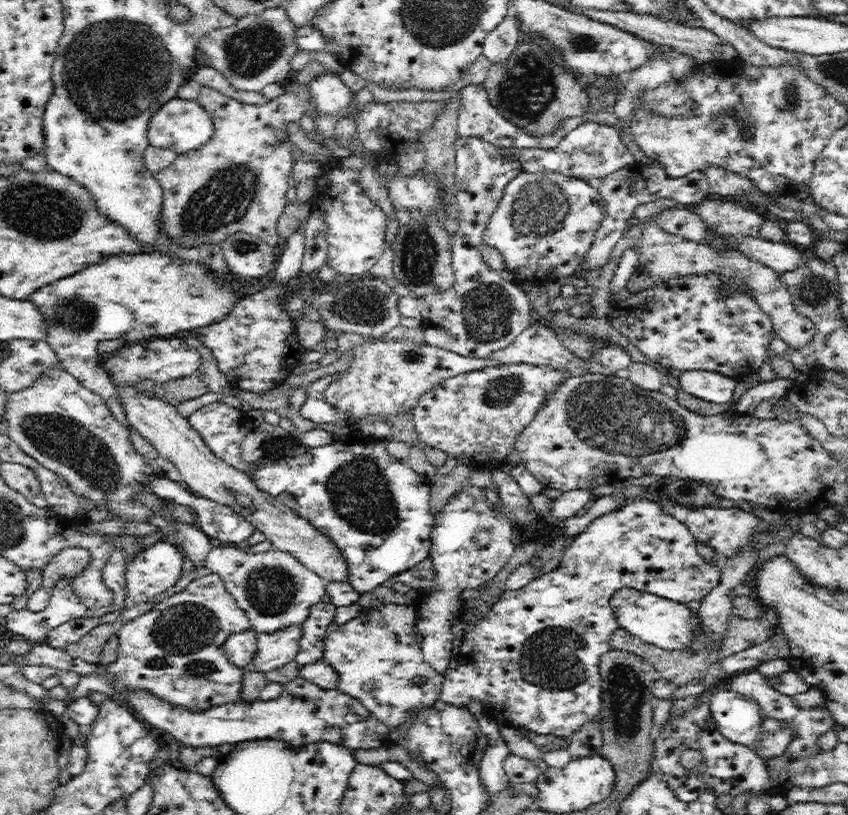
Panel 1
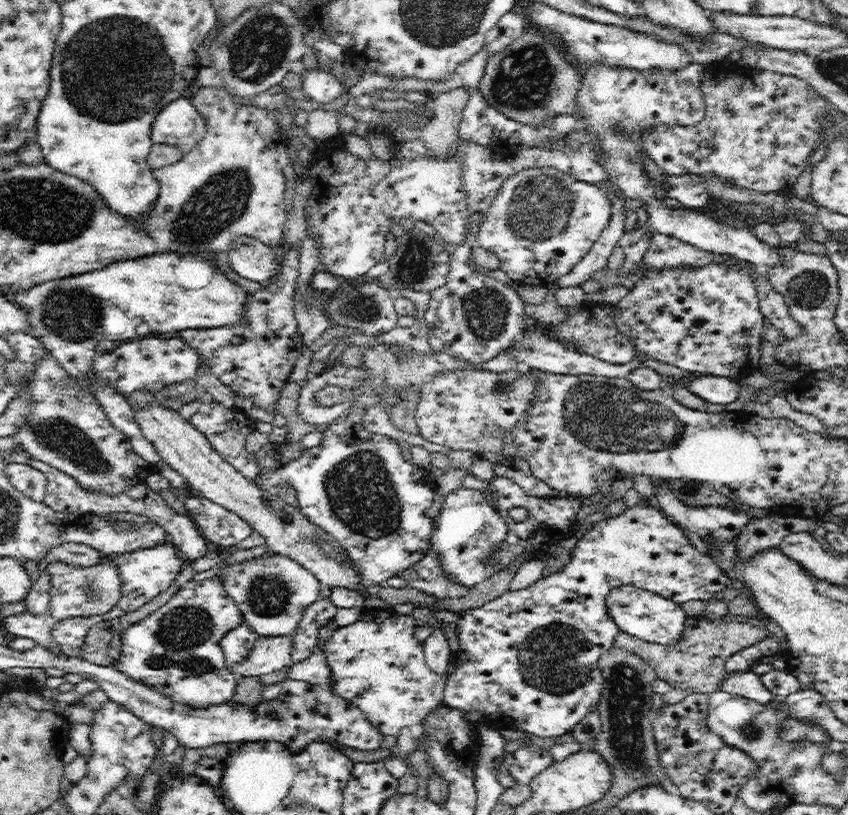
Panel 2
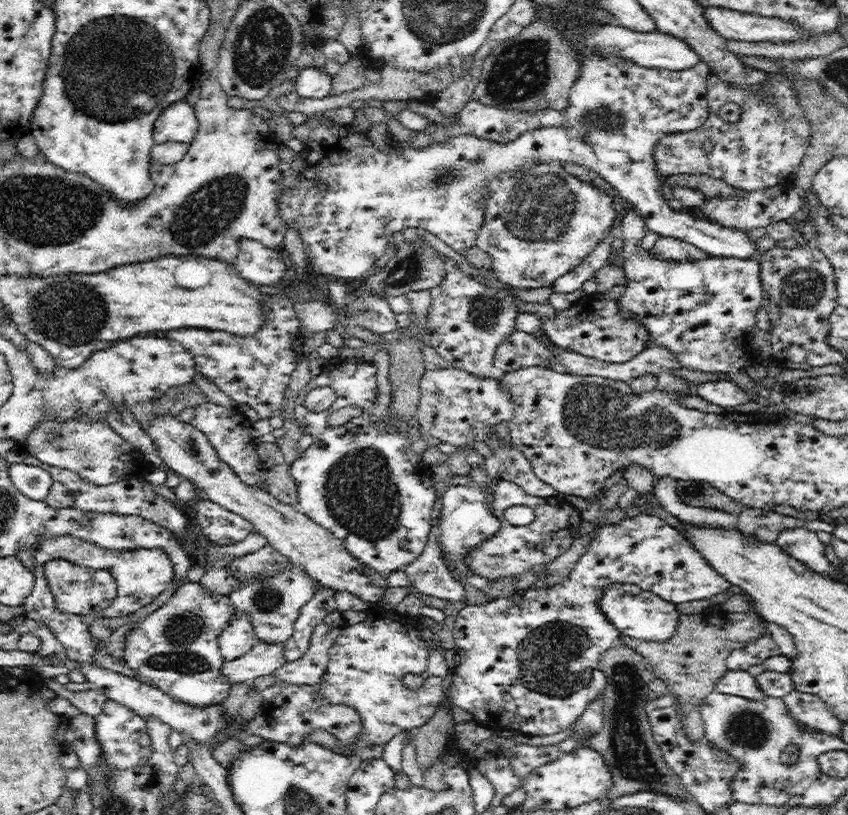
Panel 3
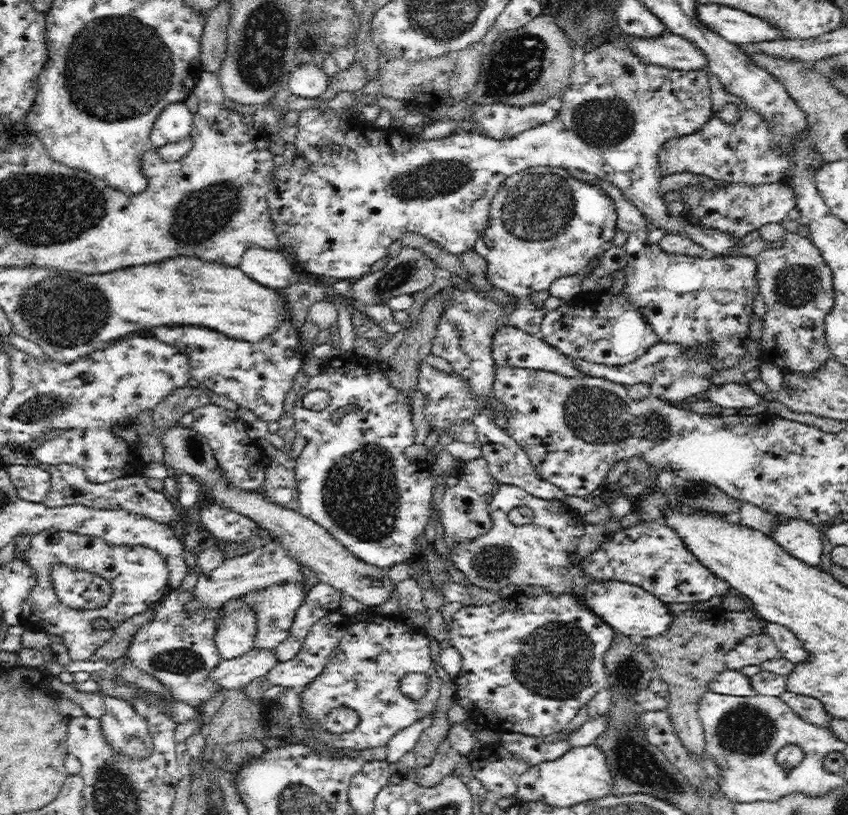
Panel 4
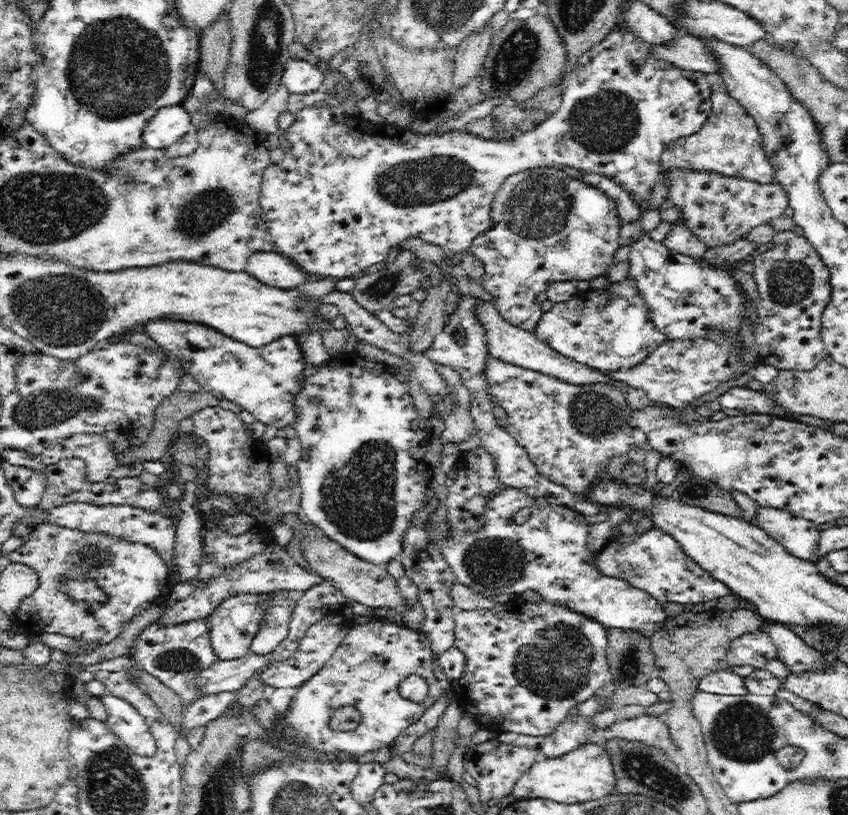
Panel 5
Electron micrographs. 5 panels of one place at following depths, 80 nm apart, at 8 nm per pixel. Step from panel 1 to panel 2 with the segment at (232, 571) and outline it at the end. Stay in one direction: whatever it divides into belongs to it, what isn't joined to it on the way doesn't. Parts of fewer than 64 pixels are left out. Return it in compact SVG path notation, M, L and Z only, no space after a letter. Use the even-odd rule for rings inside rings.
M219 548L214 552L207 552L190 562L192 574L221 566L221 574L226 577L225 591L238 604L244 620L260 637L287 637L293 634L303 610L320 596L321 585L317 578L297 562L280 554L270 554L270 558L266 560L256 557L240 564L228 564L229 554L228 549Z

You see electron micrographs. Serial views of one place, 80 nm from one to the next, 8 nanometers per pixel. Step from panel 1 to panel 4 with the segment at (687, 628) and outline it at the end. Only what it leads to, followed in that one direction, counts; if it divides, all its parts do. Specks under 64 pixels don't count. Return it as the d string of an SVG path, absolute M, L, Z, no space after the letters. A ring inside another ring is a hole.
M502 484L489 497L488 512L492 526L485 534L463 541L447 540L450 546L448 560L464 574L466 582L495 593L504 593L513 585L516 591L522 586L542 586L553 597L575 598L580 606L600 617L616 633L638 639L658 636L670 628L673 616L656 596L629 582L598 580L588 573L576 553L587 522L570 505L538 498L519 486ZM518 506L532 509L534 518L530 524L515 526L509 520L509 512Z

